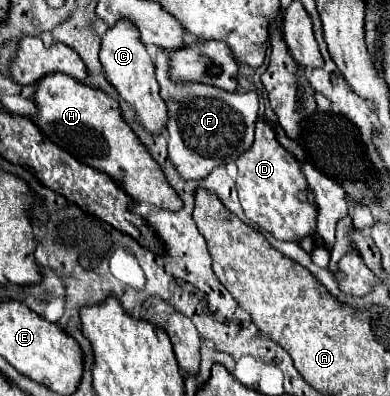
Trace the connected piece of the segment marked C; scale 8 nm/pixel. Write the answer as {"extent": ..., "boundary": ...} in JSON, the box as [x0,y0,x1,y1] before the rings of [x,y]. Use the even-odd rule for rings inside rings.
{"extent":[99,20,167,136],"boundary":[[[129,20],[117,22],[111,30],[107,30],[101,38],[99,52],[107,82],[119,92],[119,96],[135,110],[135,118],[145,132],[151,136],[159,136],[167,126],[167,106],[159,96],[159,84],[155,80],[155,64],[145,46],[139,40],[139,32]]]}

